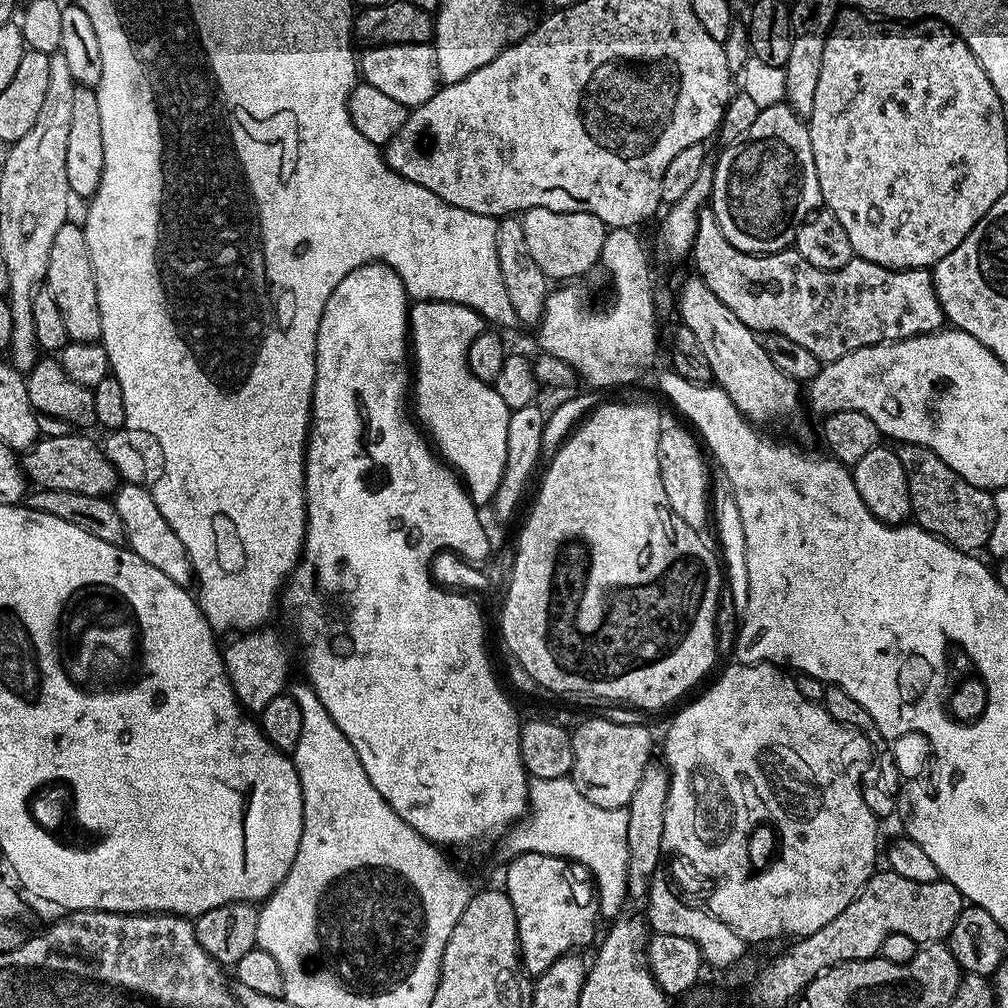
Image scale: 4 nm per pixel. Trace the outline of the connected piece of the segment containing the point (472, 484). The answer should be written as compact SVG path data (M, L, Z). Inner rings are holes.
M421 300L410 308L415 419L431 438L441 459L460 477L477 506L495 499L507 473L509 424L516 424L515 420L540 420L540 428L544 430L547 421L545 411L536 404L512 412L493 385L467 371L470 345L485 328L485 318L461 304Z

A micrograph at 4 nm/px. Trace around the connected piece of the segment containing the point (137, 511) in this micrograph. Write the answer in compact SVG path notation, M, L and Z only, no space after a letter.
M123 483L115 493L114 503L116 513L124 523L126 540L132 551L150 562L150 566L162 570L162 574L166 574L166 578L170 578L174 583L181 586L191 585L191 580L192 583L194 580L192 559L188 556L188 550L180 535L172 529L170 522L166 522L155 495L142 485Z

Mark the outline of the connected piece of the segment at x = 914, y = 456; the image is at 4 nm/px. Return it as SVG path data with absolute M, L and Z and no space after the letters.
M901 443L898 453L905 470L909 472L914 516L919 527L935 532L965 550L980 550L976 548L982 547L991 536L993 539L997 527L996 498L991 491L977 488L970 480L963 480L943 456L921 444Z

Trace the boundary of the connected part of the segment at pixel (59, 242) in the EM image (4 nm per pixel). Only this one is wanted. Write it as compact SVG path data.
M66 222L62 230L54 234L46 288L51 292L54 302L58 302L58 310L62 310L62 319L66 322L66 334L69 341L77 344L94 344L100 340L102 334L102 318L98 310L96 294L96 276L92 272L92 263L88 257L84 229L79 223L72 223Z

